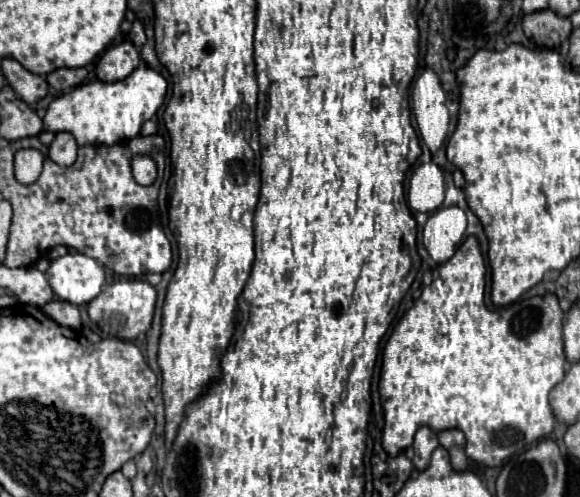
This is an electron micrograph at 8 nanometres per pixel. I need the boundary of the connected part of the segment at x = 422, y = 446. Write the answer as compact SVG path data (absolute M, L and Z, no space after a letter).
M422 426L418 432L416 432L416 438L414 438L414 458L412 458L412 464L418 472L426 470L428 468L428 462L430 462L430 454L438 448L438 436L436 432L432 432L430 428Z

